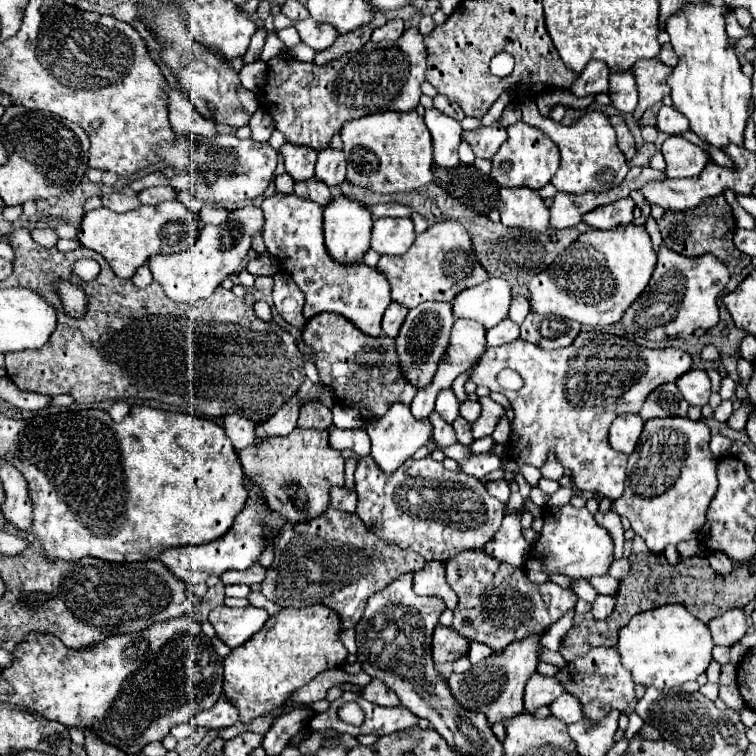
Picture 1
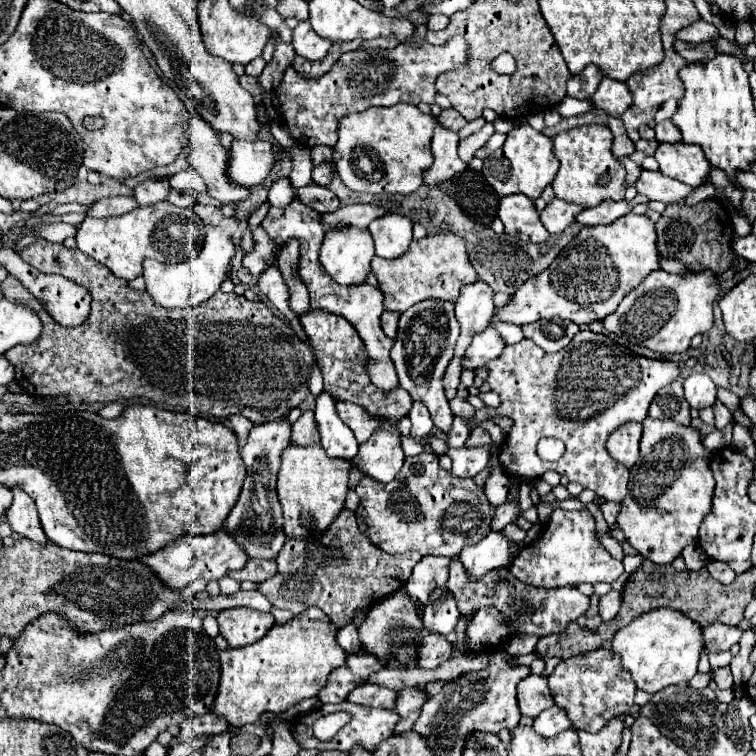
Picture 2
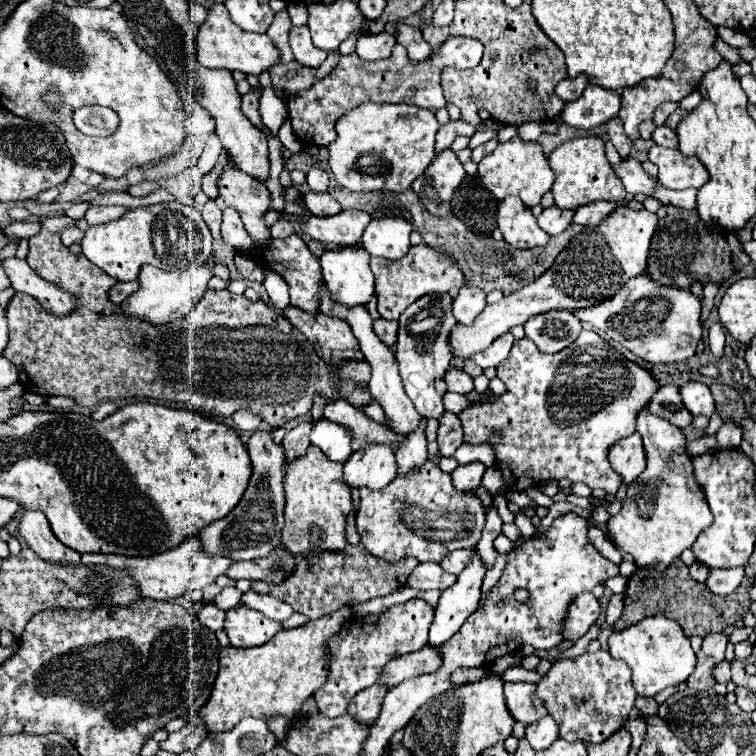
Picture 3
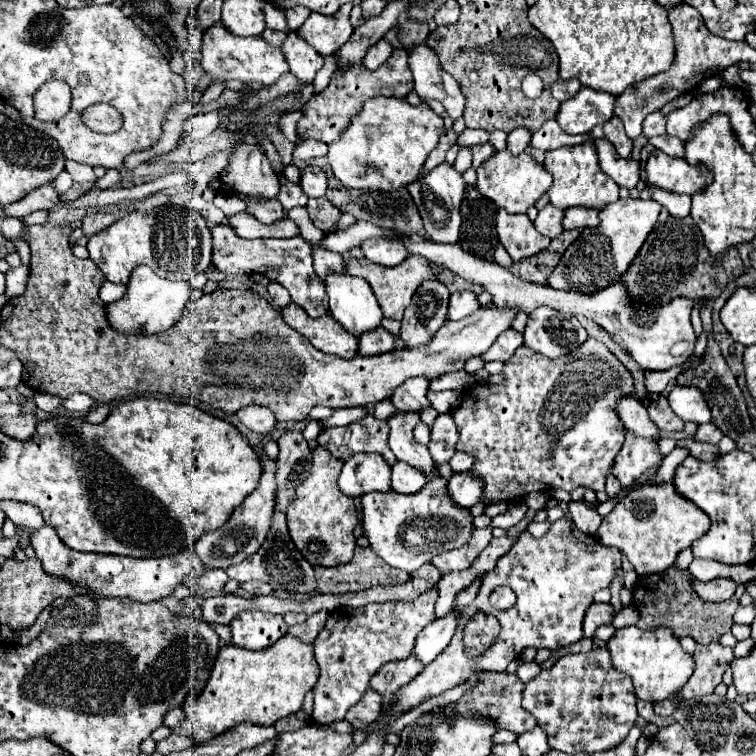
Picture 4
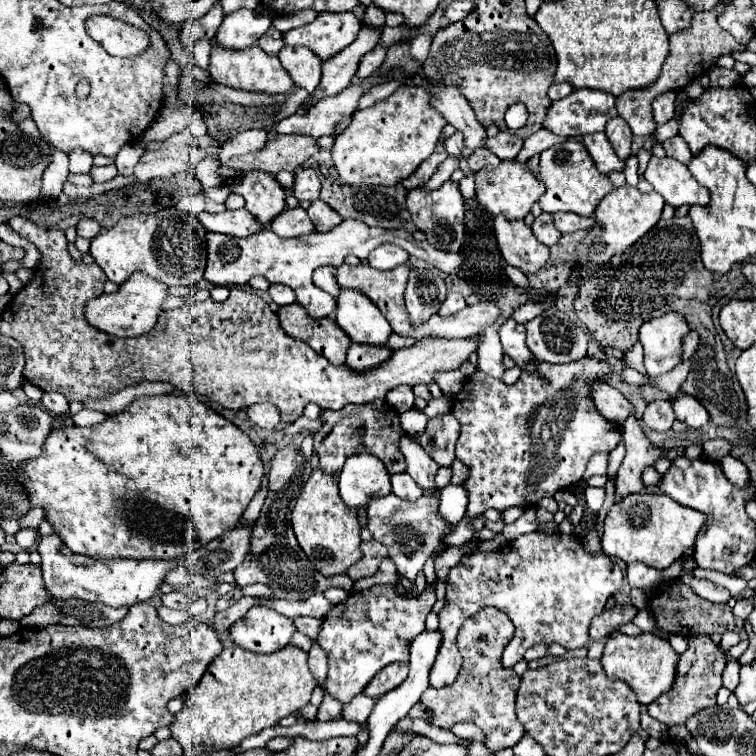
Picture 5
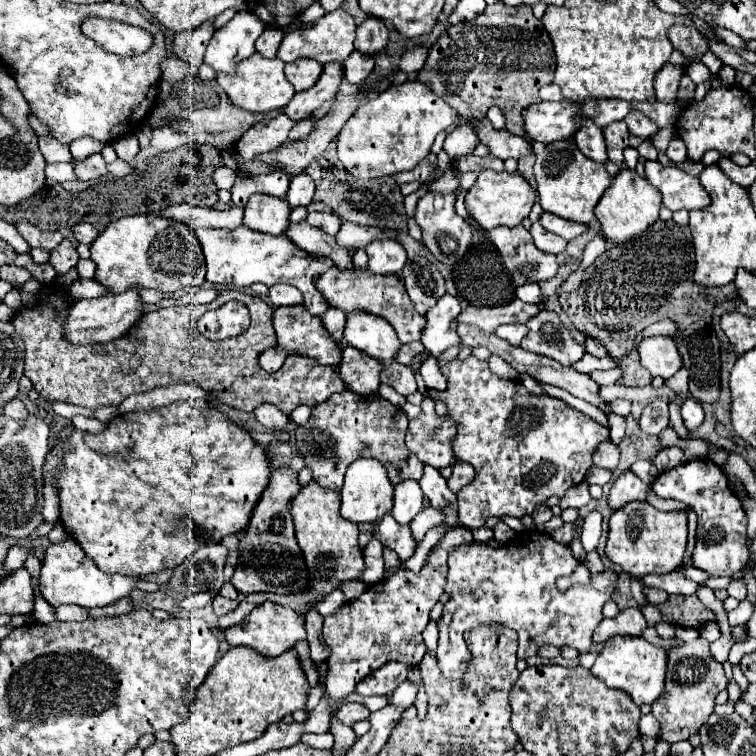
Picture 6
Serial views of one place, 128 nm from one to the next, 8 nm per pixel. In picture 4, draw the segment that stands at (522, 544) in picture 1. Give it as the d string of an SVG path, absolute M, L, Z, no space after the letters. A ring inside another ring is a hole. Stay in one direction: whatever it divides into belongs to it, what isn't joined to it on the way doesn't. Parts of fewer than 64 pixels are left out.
M452 610L448 616L434 620L432 624L428 624L420 636L416 638L414 650L412 654L426 666L430 664L452 640L456 632L456 610Z

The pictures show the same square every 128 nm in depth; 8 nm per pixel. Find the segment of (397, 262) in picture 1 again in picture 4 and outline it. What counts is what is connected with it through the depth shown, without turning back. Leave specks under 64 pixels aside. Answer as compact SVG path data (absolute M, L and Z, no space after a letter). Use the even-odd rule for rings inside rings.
M412 254L402 264L398 264L396 268L384 268L384 266L372 264L368 258L360 258L360 260L348 258L346 260L346 272L350 276L362 276L370 284L370 288L372 288L372 292L374 292L374 296L376 296L376 300L378 300L378 304L380 304L380 308L384 312L384 316L392 318L392 320L402 320L404 310L406 310L408 302L412 300L412 294L416 292L416 288L426 278L436 278L432 274L432 270L430 270L430 264L422 256L412 256Z

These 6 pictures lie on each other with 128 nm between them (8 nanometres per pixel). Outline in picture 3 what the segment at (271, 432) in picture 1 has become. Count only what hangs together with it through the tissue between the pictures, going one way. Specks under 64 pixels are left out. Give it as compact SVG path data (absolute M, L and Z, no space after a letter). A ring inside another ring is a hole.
M254 432L248 440L248 454L252 458L252 478L250 478L250 484L248 484L242 500L238 502L238 506L226 518L212 522L212 524L208 524L206 528L202 528L198 532L198 536L202 540L202 548L208 554L226 556L234 562L238 562L238 560L256 560L258 556L266 556L268 552L272 552L272 548L276 548L276 544L280 544L282 526L284 526L284 518L282 518L282 512L284 512L284 488L282 488L284 450L280 448L280 444L272 442L270 432Z

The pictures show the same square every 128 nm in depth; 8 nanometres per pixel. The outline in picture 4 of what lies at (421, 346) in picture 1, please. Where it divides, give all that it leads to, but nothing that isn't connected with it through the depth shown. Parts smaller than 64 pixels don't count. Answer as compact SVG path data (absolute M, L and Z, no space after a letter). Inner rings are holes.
M432 278L424 280L424 284L418 286L414 292L414 298L410 306L404 312L400 338L404 346L416 346L424 344L424 340L430 340L432 334L448 320L448 288ZM406 380L400 388L396 388L390 400L398 410L420 412L422 408L430 406L426 392L428 392L428 380Z

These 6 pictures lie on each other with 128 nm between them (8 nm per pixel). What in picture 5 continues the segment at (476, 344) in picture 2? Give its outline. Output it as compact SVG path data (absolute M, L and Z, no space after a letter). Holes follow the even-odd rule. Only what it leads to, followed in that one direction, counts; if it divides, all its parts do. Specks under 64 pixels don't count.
M508 318L500 330L498 330L498 336L500 336L500 342L504 346L504 354L512 356L516 366L520 368L528 368L528 372L536 370L536 364L534 364L534 356L532 352L528 350L524 338L526 338L526 330L522 324L518 324L516 320Z

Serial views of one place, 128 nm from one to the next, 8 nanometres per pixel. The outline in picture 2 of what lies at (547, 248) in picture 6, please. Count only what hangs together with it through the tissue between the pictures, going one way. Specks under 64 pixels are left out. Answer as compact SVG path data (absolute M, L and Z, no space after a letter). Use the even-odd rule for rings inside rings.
M556 198L540 212L540 220L550 234L560 234L564 228L568 228L574 222L574 218L580 210L582 208L578 204L568 204L568 202Z

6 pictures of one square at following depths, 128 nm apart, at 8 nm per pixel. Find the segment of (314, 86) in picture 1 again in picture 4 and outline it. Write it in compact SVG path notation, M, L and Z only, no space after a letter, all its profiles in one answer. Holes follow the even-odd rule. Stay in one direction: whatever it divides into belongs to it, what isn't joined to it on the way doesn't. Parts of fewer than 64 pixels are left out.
M394 48L392 56L386 64L382 64L378 70L368 72L362 64L356 64L356 68L350 68L344 72L344 76L332 76L328 88L316 96L302 108L304 116L296 124L298 138L314 138L322 140L326 144L336 142L340 134L350 126L352 116L356 116L362 110L362 104L376 96L394 96L394 98L406 98L406 94L412 90L412 72L408 68L408 58L402 48Z

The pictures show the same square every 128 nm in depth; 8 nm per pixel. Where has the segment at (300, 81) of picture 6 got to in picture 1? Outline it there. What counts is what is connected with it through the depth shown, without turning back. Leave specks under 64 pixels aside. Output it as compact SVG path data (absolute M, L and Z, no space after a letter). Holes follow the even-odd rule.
M306 18L306 20L300 20L294 24L298 34L300 34L300 40L304 44L308 44L312 50L320 52L320 50L326 50L328 46L332 46L332 42L338 38L336 32L332 32L332 28L328 28L326 24L314 24L312 18Z

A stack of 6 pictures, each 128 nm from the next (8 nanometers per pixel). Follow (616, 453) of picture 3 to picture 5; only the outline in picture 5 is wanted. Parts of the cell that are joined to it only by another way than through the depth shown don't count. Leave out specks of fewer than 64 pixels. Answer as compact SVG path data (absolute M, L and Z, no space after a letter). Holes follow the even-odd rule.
M628 416L622 424L622 438L626 444L626 456L624 462L616 474L616 496L624 498L628 494L640 494L644 490L644 484L640 480L640 474L644 466L652 466L658 456L676 458L684 452L684 448L672 450L672 452L660 452L656 446L652 446L644 432L640 430L640 422L634 416Z

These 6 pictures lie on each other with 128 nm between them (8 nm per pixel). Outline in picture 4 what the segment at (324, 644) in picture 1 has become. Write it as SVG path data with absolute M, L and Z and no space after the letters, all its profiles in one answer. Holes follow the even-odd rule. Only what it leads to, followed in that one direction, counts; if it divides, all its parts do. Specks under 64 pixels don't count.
M290 634L272 644L272 648L264 648L260 652L224 646L218 652L202 694L192 702L184 702L184 720L172 730L180 736L192 738L196 744L202 744L242 722L274 726L278 718L290 716L302 708L306 692L314 688L318 676L320 670L312 644L304 644Z

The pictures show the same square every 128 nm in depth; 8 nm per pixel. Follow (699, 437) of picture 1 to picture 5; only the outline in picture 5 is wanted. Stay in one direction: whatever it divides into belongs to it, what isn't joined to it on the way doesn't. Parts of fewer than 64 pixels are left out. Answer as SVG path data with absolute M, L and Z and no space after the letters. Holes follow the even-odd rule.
M592 382L590 384L590 394L588 398L592 400L592 404L596 406L596 410L610 422L614 424L624 424L626 416L634 414L634 406L612 386L608 386L606 382ZM664 494L626 496L616 502L606 516L602 550L608 556L620 558L626 564L642 562L646 566L664 570L674 564L690 546L694 546L698 530L704 526L704 514L676 504Z

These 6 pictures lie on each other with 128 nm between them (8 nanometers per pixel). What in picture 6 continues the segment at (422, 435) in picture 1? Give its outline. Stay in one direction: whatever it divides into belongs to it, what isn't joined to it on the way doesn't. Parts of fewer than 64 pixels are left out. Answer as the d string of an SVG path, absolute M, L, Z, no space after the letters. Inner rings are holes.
M356 460L350 464L344 486L340 490L342 506L340 514L342 518L354 522L354 524L364 524L364 522L376 522L380 516L388 514L394 506L394 486L390 484L384 466L380 466L378 460Z

